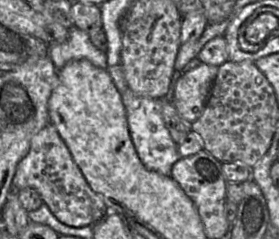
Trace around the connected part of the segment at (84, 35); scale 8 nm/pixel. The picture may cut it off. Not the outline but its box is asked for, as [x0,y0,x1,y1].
[49,25,107,70]

